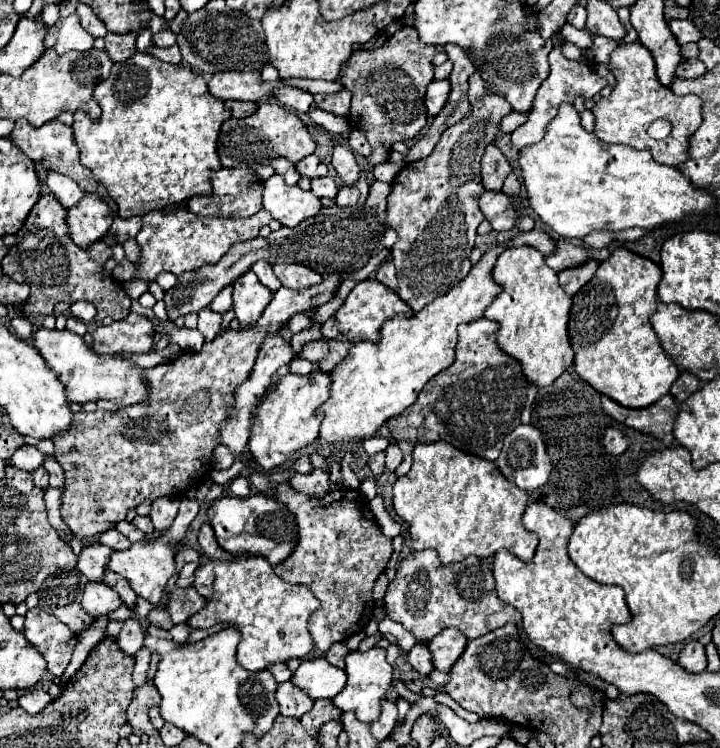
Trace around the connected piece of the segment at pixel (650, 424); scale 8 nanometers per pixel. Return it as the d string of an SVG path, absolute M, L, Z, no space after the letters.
M664 395L660 401L646 409L628 409L616 401L602 397L604 411L618 423L636 429L640 433L654 435L658 441L670 445L674 441L674 419L678 415L678 403L672 395Z

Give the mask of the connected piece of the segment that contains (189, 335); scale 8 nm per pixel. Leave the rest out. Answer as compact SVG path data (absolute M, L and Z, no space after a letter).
M160 323L160 335L168 335L170 337L170 343L176 343L180 345L184 351L189 349L191 351L200 351L202 345L205 343L204 336L197 329L178 329L174 323Z

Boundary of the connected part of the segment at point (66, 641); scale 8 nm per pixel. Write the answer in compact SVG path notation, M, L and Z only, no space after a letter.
M40 607L28 609L22 633L42 653L48 663L48 671L60 677L68 667L74 645L78 641L76 633L72 633L68 625Z

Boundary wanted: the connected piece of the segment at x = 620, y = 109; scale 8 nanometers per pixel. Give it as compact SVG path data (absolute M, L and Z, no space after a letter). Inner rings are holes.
M620 43L612 53L608 61L610 71L616 77L616 89L610 97L600 97L596 105L592 107L592 113L596 117L594 135L604 143L620 143L630 145L634 149L648 149L652 157L662 165L678 167L686 161L688 151L688 139L690 135L700 127L702 123L702 103L696 95L678 97L668 87L660 85L656 77L656 67L652 55L636 43ZM656 119L668 119L672 123L672 131L666 139L656 141L648 137L648 125Z

